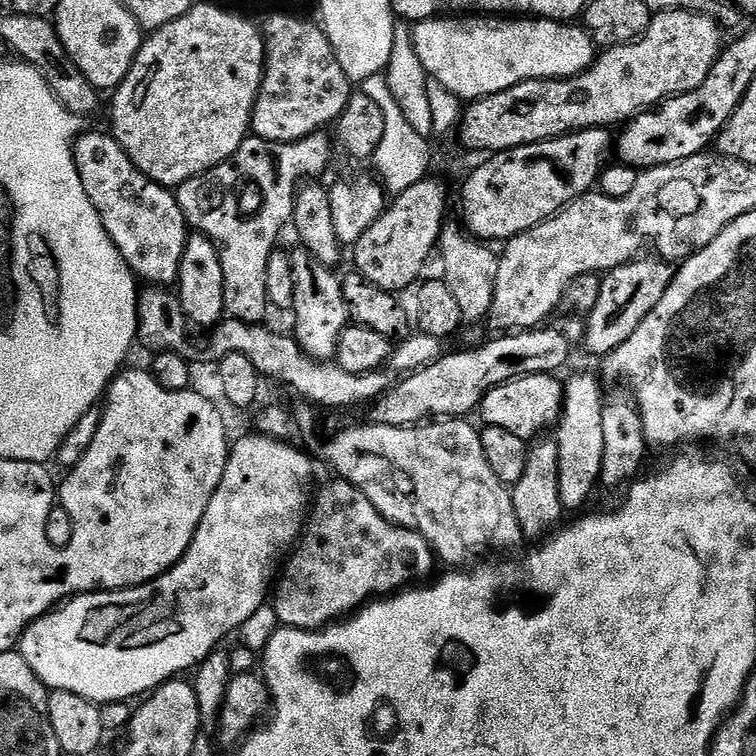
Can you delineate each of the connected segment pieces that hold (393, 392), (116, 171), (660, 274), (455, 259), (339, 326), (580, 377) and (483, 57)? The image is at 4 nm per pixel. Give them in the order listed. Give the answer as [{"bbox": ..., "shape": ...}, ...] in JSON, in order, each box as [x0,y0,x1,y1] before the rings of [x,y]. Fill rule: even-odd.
[{"bbox":[370,327,572,428],"shape":[[[548,327],[500,334],[495,337],[497,340],[488,340],[481,348],[452,352],[449,356],[441,354],[434,363],[405,375],[397,388],[385,387],[382,395],[370,405],[371,423],[410,428],[429,418],[468,418],[479,409],[480,399],[494,386],[502,386],[502,382],[530,374],[559,373],[572,348],[558,329]]]},{"bbox":[72,131,190,286],"shape":[[[81,131],[72,145],[72,153],[86,198],[90,198],[94,210],[98,210],[108,237],[114,241],[129,268],[137,277],[144,278],[145,283],[154,286],[175,283],[190,235],[175,193],[146,178],[107,131]]]},{"bbox":[584,258,674,358],"shape":[[[637,258],[626,264],[619,264],[611,273],[602,279],[602,294],[598,294],[598,303],[594,310],[587,313],[588,329],[584,332],[584,344],[597,358],[603,358],[609,352],[622,346],[638,326],[642,326],[642,318],[662,302],[662,294],[670,286],[674,268],[669,261],[659,258],[644,260]]]},{"bbox":[438,223,500,325],"shape":[[[445,223],[440,233],[438,256],[444,259],[443,280],[454,290],[454,298],[458,298],[458,306],[462,310],[462,318],[469,325],[487,321],[488,311],[494,302],[494,286],[498,278],[500,257],[491,252],[485,241],[477,240],[471,232],[465,230],[459,223]]]},{"bbox":[290,248,349,360],"shape":[[[303,248],[291,253],[294,270],[294,302],[290,309],[296,315],[296,340],[311,356],[318,360],[332,360],[338,350],[338,342],[345,328],[349,327],[346,298],[342,298],[342,280],[335,276],[329,265],[318,262]]]},{"bbox":[554,372,605,512],"shape":[[[588,372],[574,374],[564,382],[563,410],[554,439],[558,446],[559,500],[568,512],[587,502],[600,479],[604,447],[602,414],[605,403],[599,383],[599,377]]]},{"bbox":[412,17,596,102],"shape":[[[436,17],[417,21],[412,41],[429,77],[466,102],[493,96],[524,81],[576,76],[596,57],[595,40],[581,25],[539,18]]]}]

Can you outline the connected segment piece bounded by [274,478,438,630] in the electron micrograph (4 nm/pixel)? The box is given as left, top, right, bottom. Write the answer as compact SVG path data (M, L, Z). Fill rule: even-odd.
M332 478L319 492L320 489L311 501L306 527L279 573L280 585L276 588L274 607L283 627L309 630L323 628L347 617L365 602L381 594L395 593L413 582L427 581L433 575L432 567L438 564L438 560L426 538L422 538L422 534L414 530L382 518L382 514L374 510L370 498L366 498L362 490L358 490L347 480Z

